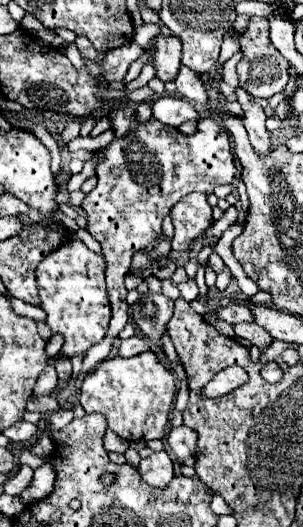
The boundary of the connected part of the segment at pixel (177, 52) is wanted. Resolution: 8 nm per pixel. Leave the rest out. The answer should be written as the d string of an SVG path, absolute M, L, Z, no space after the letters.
M157 34L153 52L153 66L157 70L157 78L167 82L175 80L181 66L181 40L177 36Z

